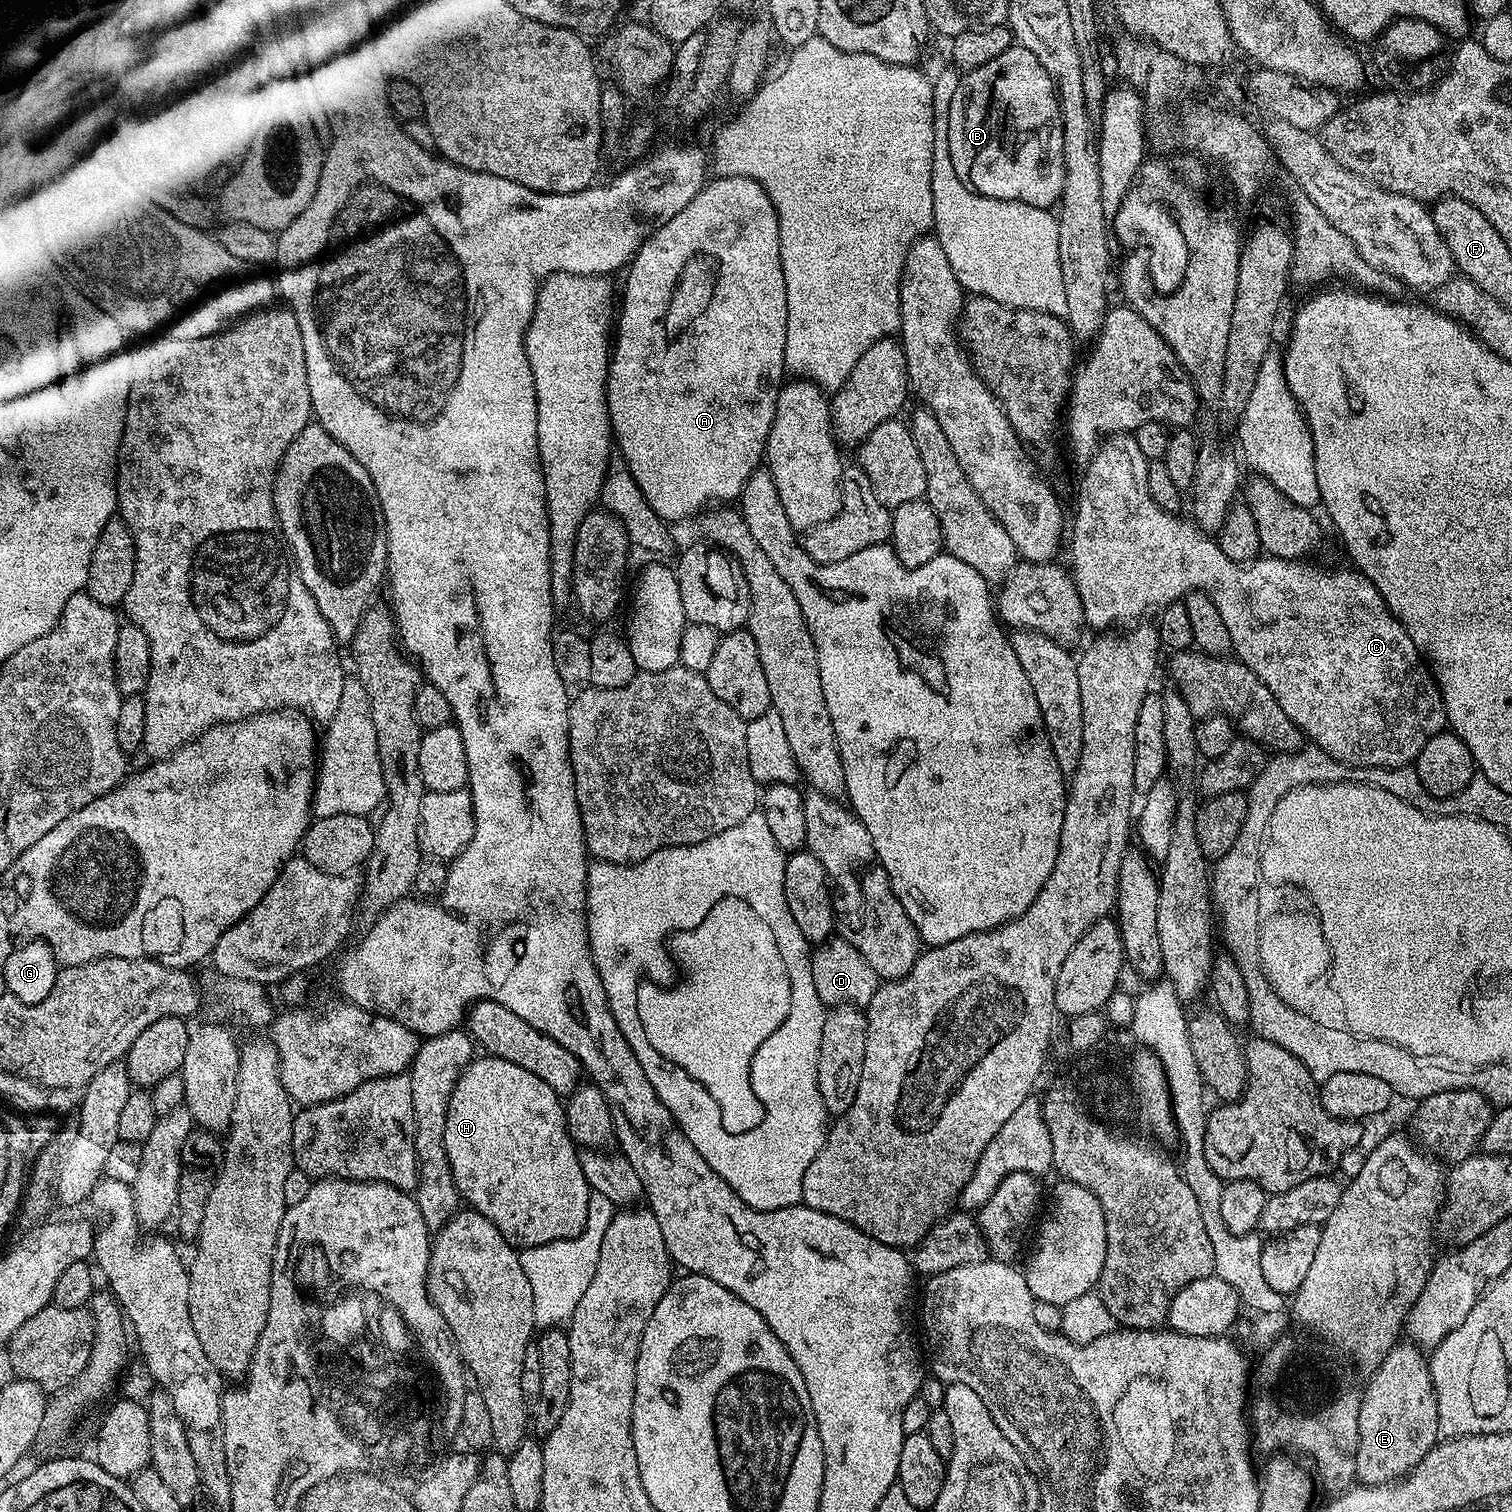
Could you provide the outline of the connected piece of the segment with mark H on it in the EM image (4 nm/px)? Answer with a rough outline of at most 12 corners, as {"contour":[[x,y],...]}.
{"contour":[[489,1048],[441,1092],[452,1192],[509,1245],[582,1226],[565,1105]]}

